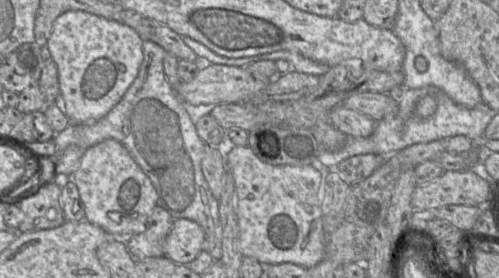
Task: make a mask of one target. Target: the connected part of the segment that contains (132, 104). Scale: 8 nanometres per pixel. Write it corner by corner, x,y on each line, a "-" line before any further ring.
143,40
142,49
143,61
138,74
120,101
102,118
85,123
71,122
65,129
56,133
54,136
56,152
61,153
71,144
87,149
105,139
118,140
150,178
157,192
157,205
165,209
174,220
189,219
198,223
204,231
202,250
208,252
213,259
219,260
222,257
223,239
218,212
219,200
212,195
201,169
205,143
199,137
195,124
186,112
185,104
166,79
163,70
163,58
166,51
150,40

